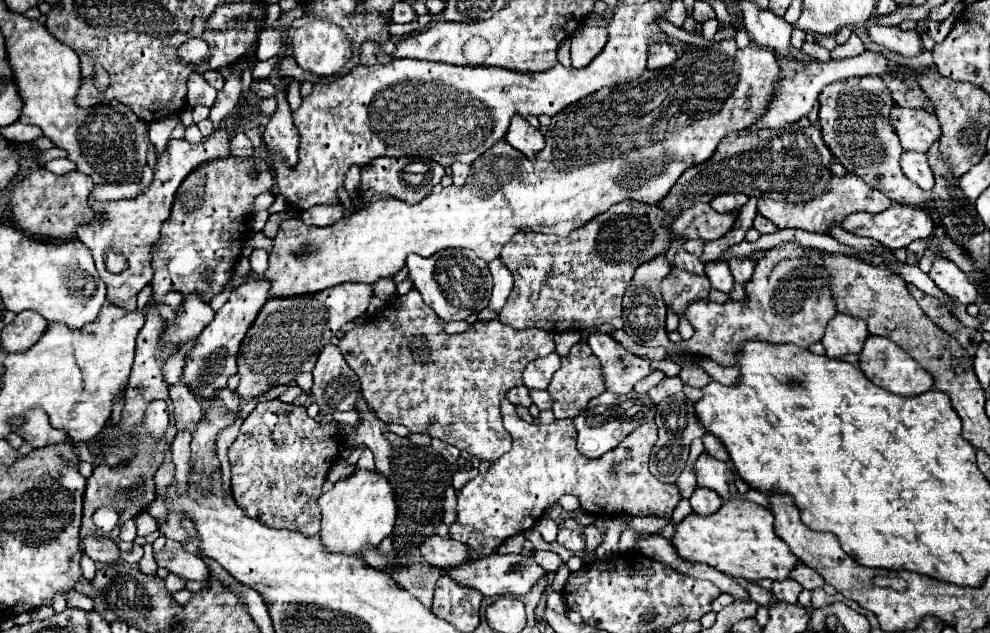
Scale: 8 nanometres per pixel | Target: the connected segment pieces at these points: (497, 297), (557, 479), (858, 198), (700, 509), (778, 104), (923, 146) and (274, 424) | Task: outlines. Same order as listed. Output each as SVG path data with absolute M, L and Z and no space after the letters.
M499 259L491 261L489 269L491 269L491 275L493 275L493 291L491 291L491 299L489 299L487 309L489 311L501 311L503 303L507 301L507 297L511 293L513 275L511 275L511 271L507 271L507 267Z
M503 399L501 403L501 415L505 429L513 437L513 447L507 455L499 457L485 475L477 475L471 479L461 491L457 491L457 523L449 527L449 535L465 545L471 547L471 553L495 553L497 547L517 533L523 533L531 529L537 521L537 517L543 515L543 511L555 503L561 495L571 493L581 501L581 509L597 515L597 517L615 517L615 515L653 515L659 519L671 519L673 509L681 501L681 493L677 483L661 483L649 473L649 458L653 445L657 441L657 425L655 421L643 423L635 431L631 431L615 449L607 451L607 455L601 455L599 459L589 459L581 455L575 447L577 443L577 429L573 425L573 419L553 421L551 425L537 425L537 423L525 423L517 417L515 407L509 399Z
M847 173L843 177L835 177L833 175L831 191L827 191L827 195L821 195L819 199L813 199L811 203L787 203L787 201L759 199L757 211L759 211L759 215L763 215L769 221L773 221L779 229L791 227L791 229L805 229L805 231L813 231L813 233L831 235L831 227L833 225L841 225L847 215L859 213L859 211L865 211L865 213L881 213L889 205L891 205L891 199L887 195L883 195L877 189L871 189L857 175Z
M697 487L689 501L691 501L691 507L693 507L693 511L695 511L697 515L711 515L711 513L715 513L715 511L721 507L721 503L723 503L723 499L719 499L719 495L715 495L715 491L703 489L703 487Z
M865 51L857 57L845 57L845 59L831 59L827 63L819 63L819 61L809 61L805 63L795 63L795 67L789 67L791 63L779 63L781 65L781 81L775 83L777 91L775 91L775 103L771 103L771 107L767 109L767 113L761 117L759 123L755 123L755 129L783 129L785 125L791 125L795 121L799 121L803 115L807 115L813 107L813 103L817 101L819 93L823 87L835 83L835 81L845 81L849 77L885 77L885 75L895 75L901 71L907 71L915 77L917 83L921 83L921 71L919 69L907 69L901 65L891 63L883 53L873 53L873 51Z
M895 105L891 109L891 123L905 151L927 153L929 147L941 137L941 125L937 121L937 115L929 111Z
M279 399L257 403L229 447L235 503L267 527L299 531L303 535L319 533L317 499L327 479L331 457L339 457L341 451L337 433L339 427L335 421L317 423L307 415L305 405L283 403Z

